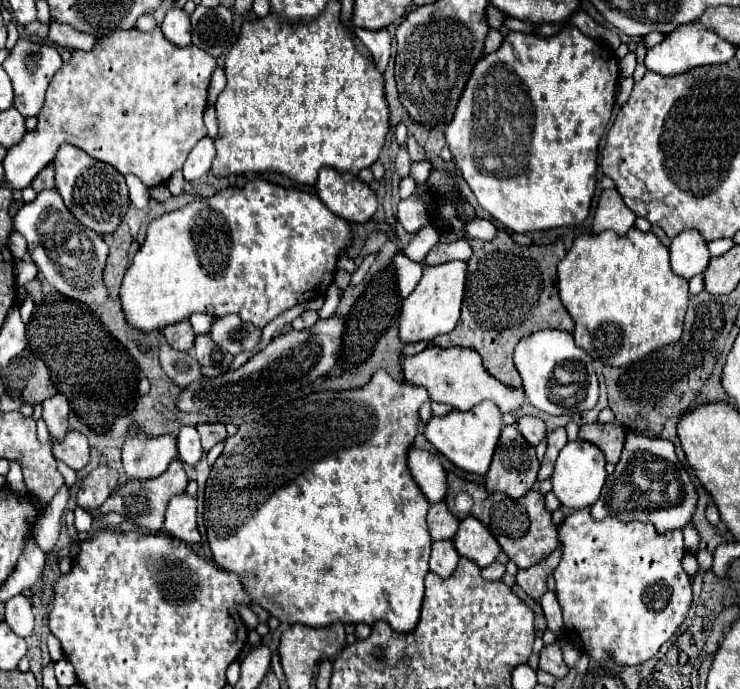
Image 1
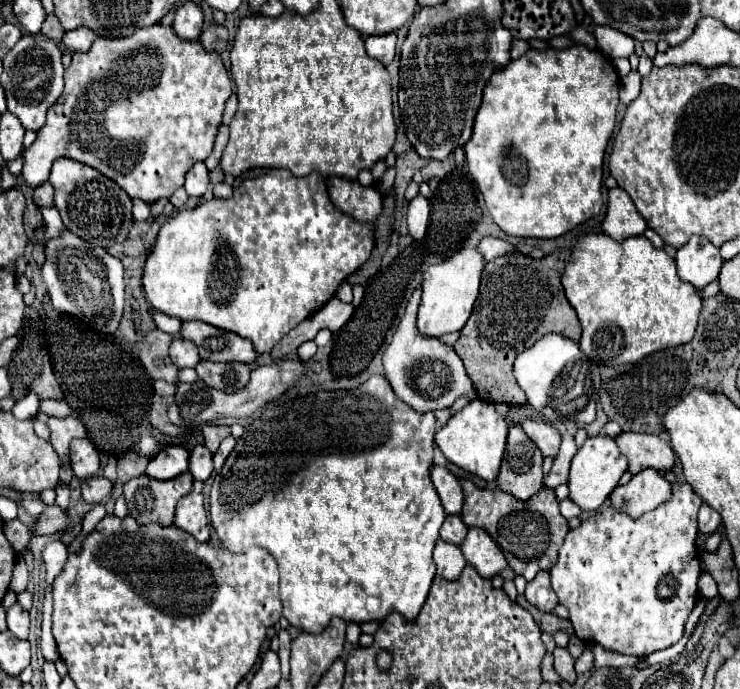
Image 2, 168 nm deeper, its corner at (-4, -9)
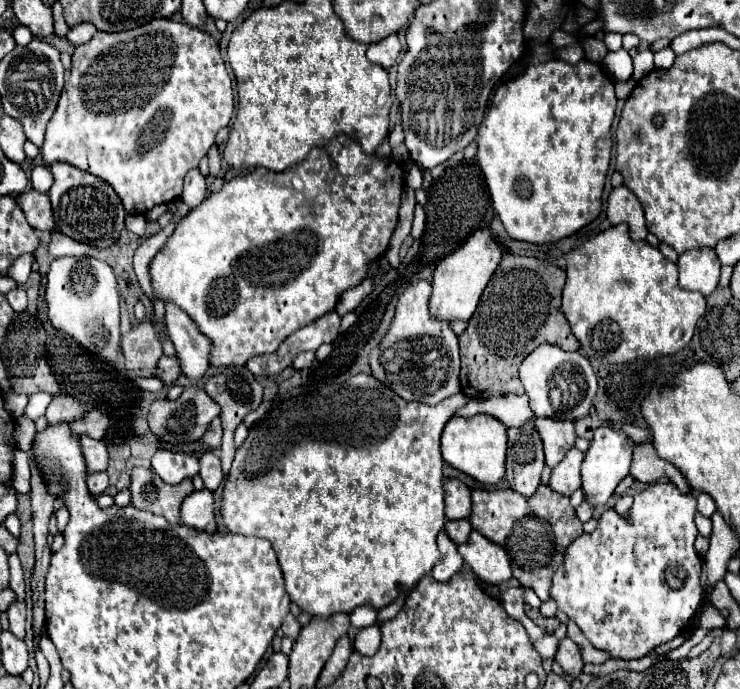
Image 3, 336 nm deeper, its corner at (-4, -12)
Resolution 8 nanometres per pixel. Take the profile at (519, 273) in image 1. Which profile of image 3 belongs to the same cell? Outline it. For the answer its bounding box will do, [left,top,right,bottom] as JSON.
[460,254,580,398]

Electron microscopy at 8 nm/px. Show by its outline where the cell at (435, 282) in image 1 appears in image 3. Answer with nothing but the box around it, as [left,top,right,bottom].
[430,230,504,322]

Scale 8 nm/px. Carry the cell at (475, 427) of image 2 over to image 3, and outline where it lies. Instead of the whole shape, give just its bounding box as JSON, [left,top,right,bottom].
[442,414,506,484]

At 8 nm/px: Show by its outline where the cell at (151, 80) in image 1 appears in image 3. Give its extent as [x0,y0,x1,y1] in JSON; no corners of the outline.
[42,18,234,214]

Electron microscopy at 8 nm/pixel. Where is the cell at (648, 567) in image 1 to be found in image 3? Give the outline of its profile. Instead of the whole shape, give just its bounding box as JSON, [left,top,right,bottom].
[552,482,706,660]

